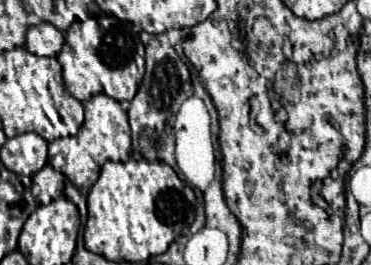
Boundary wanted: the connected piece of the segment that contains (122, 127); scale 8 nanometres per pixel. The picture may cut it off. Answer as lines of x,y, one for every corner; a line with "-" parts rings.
94,95
84,103
86,119
75,136
56,139
48,145
48,164
64,173
78,189
90,189
106,161
128,161
131,157
131,130
127,112
108,95

